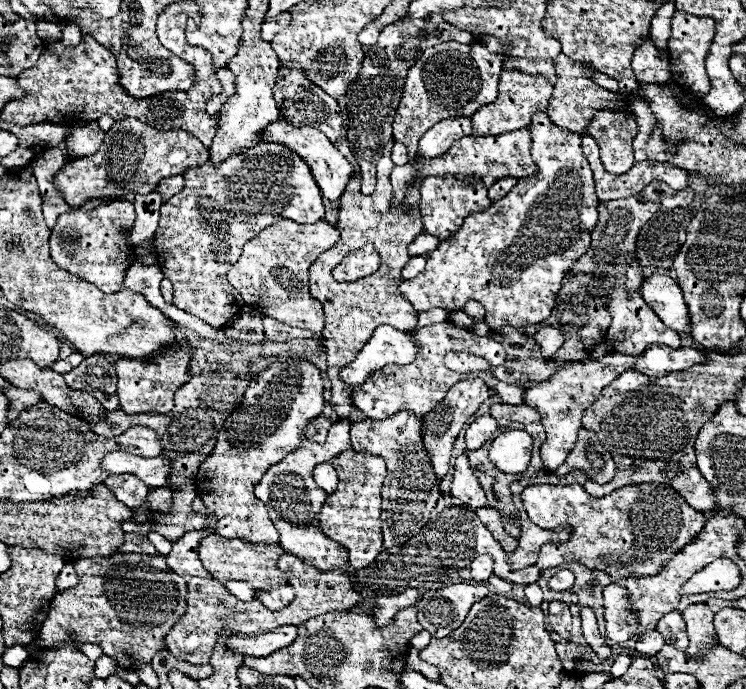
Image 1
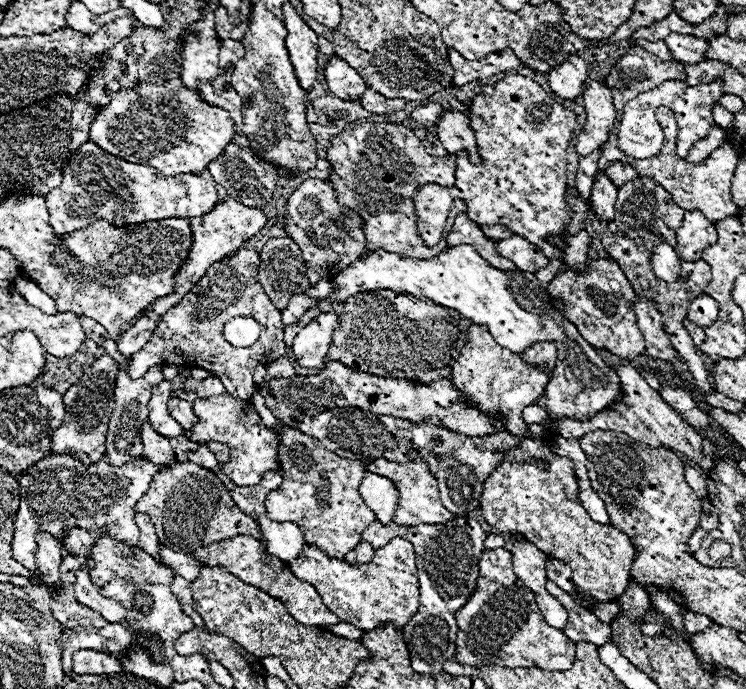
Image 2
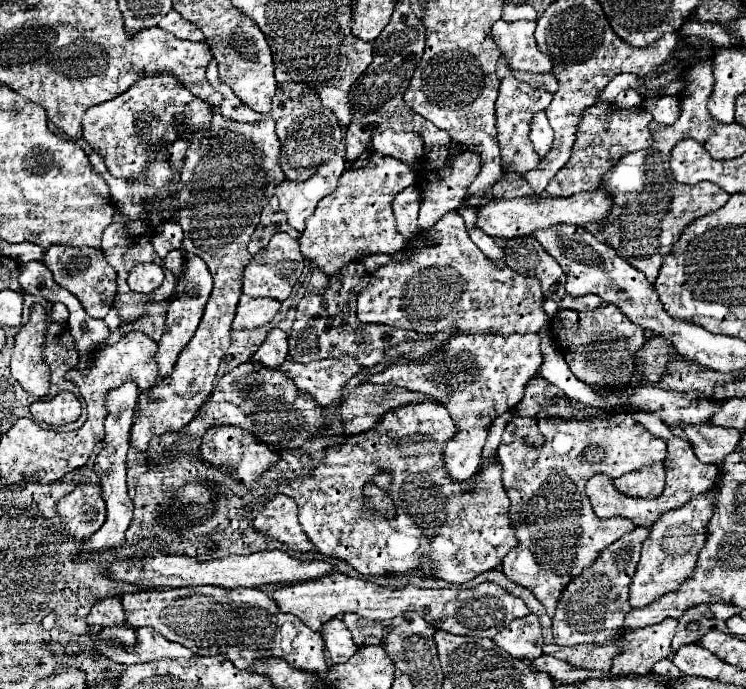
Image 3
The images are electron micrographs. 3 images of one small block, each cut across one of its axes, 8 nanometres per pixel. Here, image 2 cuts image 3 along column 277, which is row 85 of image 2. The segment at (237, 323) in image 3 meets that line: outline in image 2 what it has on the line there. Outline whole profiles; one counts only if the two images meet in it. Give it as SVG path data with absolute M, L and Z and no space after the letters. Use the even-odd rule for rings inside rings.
M282 6L286 16L286 48L290 52L290 60L294 64L294 70L298 72L298 84L302 84L304 92L310 92L314 88L314 82L318 80L318 34L306 26L306 22L296 14L296 10L290 6Z

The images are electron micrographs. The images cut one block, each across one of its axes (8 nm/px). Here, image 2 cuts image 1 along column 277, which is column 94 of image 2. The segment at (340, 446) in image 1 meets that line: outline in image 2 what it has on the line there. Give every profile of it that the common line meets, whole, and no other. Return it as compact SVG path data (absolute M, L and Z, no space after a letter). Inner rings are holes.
M48 454L46 460L40 460L20 482L20 508L16 514L16 530L12 538L12 554L14 560L24 568L36 570L36 540L34 534L40 530L58 532L62 538L64 528L84 526L84 528L100 528L110 526L108 536L114 540L122 540L122 544L138 546L140 532L134 522L134 504L146 494L148 484L152 482L156 472L164 472L168 466L154 466L146 456L138 456L126 464L126 468L110 466L104 456L98 464L82 468L78 460L70 456L54 456Z

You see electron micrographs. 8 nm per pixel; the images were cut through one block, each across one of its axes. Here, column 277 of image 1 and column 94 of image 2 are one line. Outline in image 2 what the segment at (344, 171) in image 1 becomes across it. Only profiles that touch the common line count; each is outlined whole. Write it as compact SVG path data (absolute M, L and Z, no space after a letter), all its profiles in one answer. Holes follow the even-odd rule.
M172 78L164 84L140 82L130 90L118 90L102 108L90 128L90 140L102 150L134 164L150 164L160 174L202 172L234 140L236 130L230 114L208 104L200 94Z

